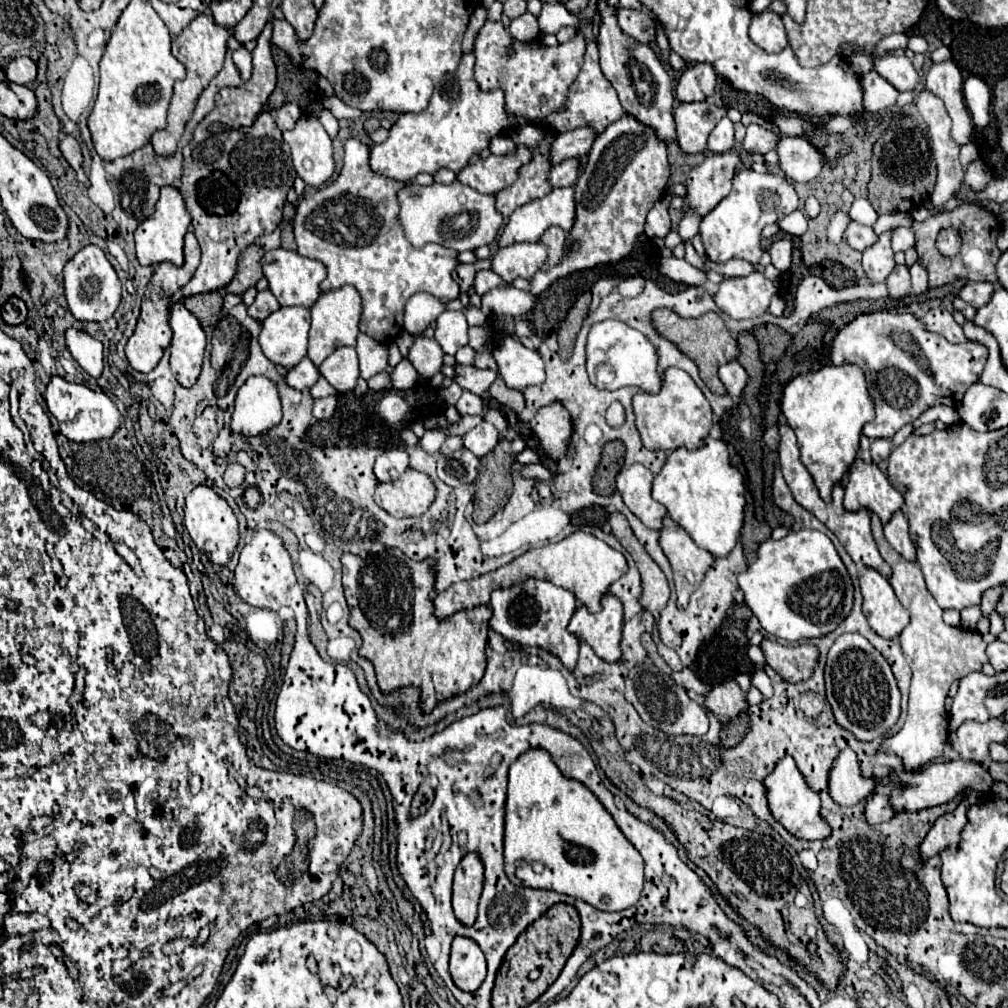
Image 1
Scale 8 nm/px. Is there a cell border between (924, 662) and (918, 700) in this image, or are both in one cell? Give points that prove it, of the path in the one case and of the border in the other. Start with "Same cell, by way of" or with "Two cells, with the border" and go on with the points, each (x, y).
Same cell, by way of (924, 683)

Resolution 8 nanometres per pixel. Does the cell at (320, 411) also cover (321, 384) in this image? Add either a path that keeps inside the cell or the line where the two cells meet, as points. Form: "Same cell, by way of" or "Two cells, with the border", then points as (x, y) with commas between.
Two cells, with the border (315, 400), (318, 400), (319, 398), (326, 398), (327, 396), (337, 396)

